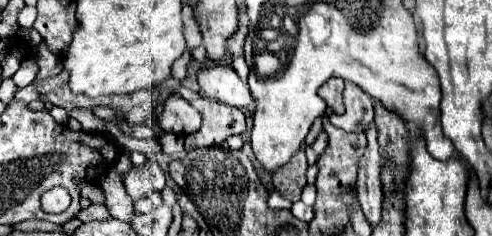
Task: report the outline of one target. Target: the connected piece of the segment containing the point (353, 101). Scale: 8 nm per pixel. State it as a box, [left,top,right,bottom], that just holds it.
[331,82,373,132]

